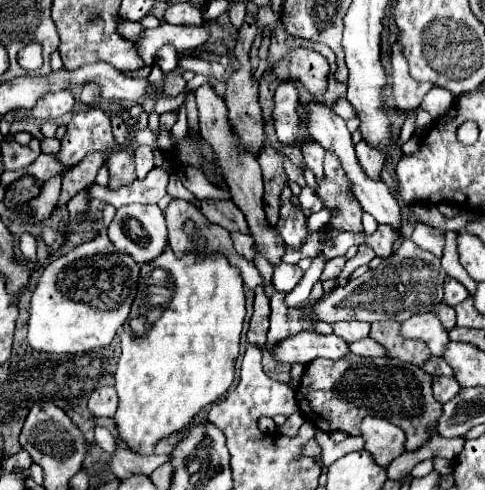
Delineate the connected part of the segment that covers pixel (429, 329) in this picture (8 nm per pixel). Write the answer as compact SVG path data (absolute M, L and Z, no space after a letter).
M434 313L412 315L400 325L400 335L406 339L422 339L436 357L442 355L444 343L448 343L448 331Z

